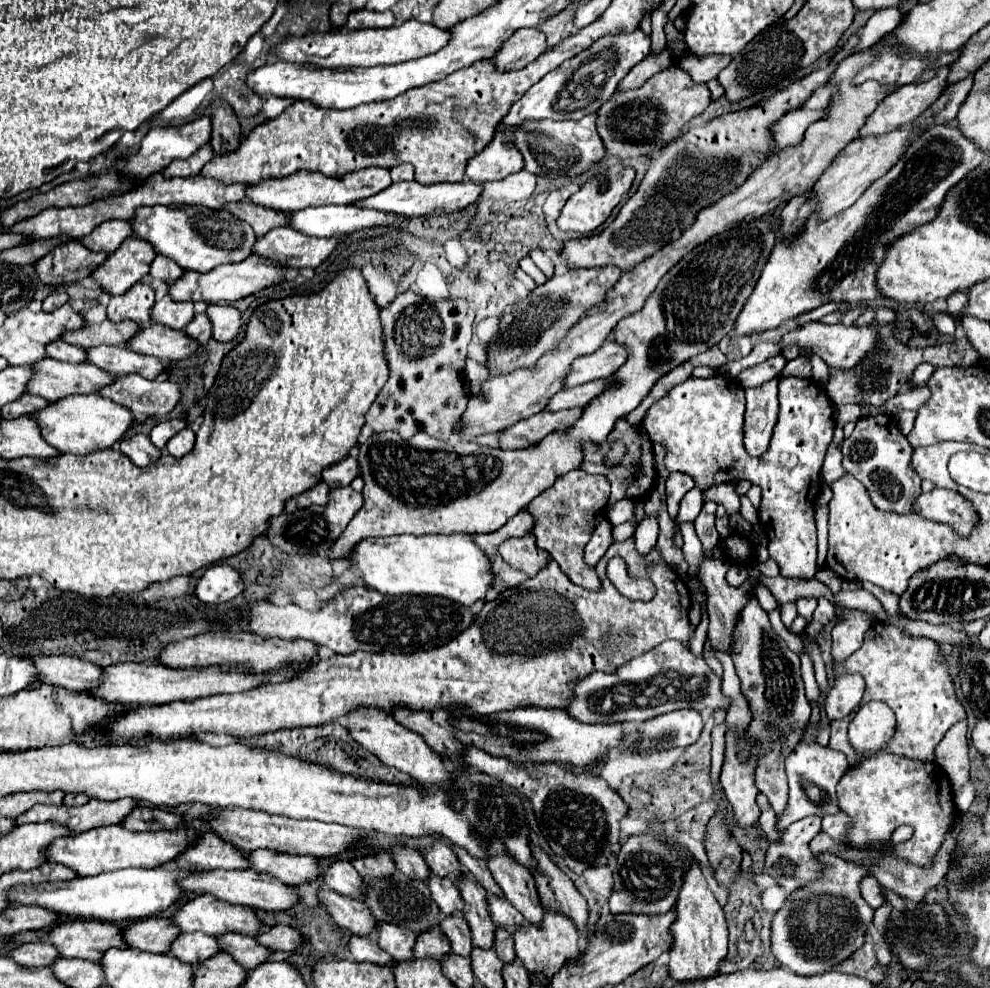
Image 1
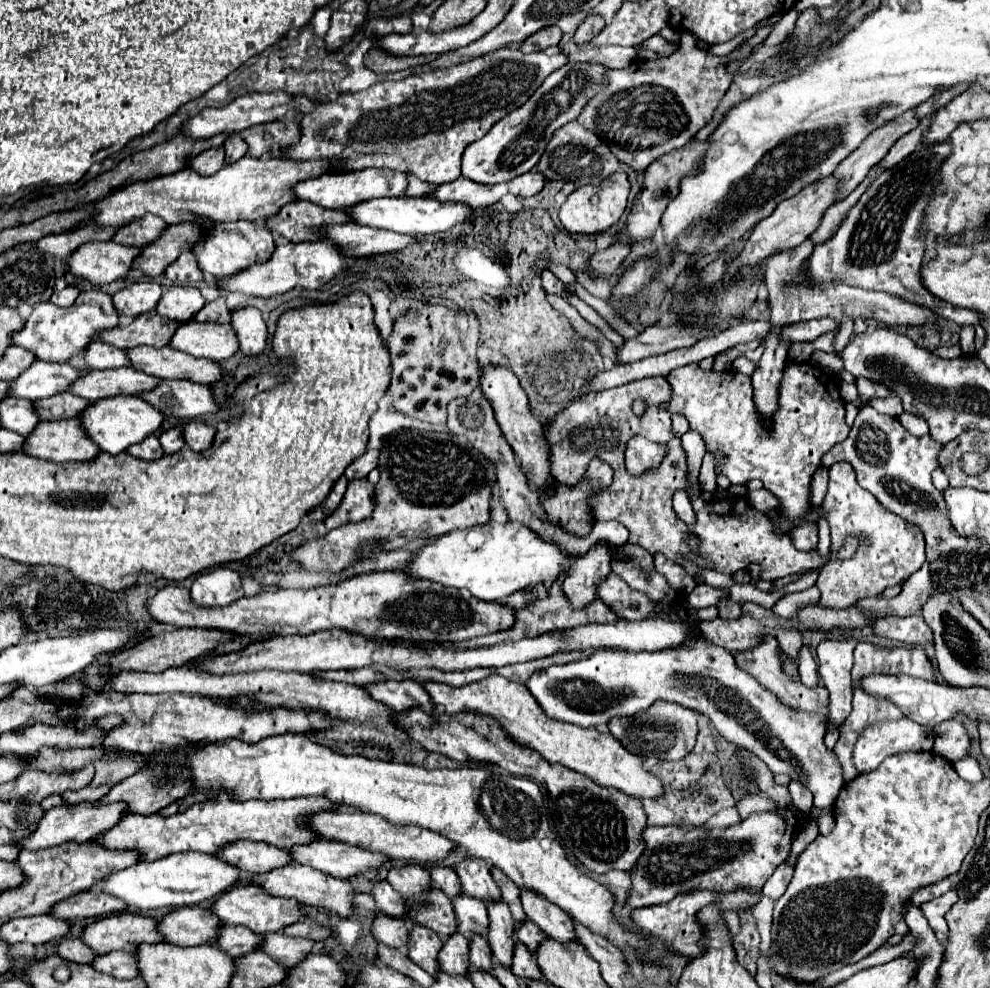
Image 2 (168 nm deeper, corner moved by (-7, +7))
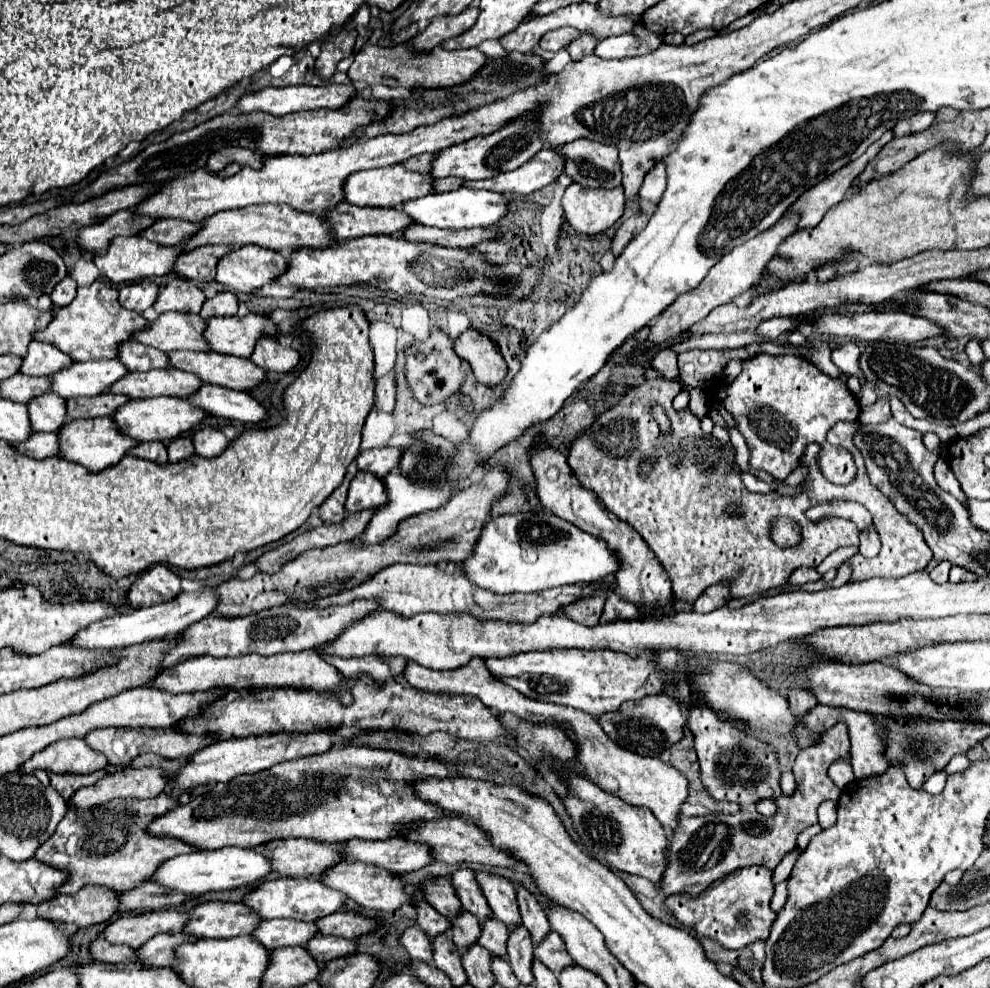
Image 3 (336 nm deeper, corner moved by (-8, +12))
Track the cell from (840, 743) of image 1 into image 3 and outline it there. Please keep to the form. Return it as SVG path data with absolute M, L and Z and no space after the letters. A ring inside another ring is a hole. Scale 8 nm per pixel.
M847 758L835 760L835 762L829 766L829 778L831 778L839 788L845 788L849 782L853 782L855 776L853 776L853 770L851 770L849 760L847 760Z

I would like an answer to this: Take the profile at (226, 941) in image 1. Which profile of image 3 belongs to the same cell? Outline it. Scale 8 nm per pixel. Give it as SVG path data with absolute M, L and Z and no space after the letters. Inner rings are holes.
M317 934L313 936L313 940L309 940L309 944L305 944L305 950L317 960L317 964L325 964L327 960L355 954L355 942L337 936Z

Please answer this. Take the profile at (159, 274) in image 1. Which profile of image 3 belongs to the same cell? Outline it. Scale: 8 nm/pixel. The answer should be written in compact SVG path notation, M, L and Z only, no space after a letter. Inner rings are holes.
M201 246L189 254L181 254L175 264L175 274L189 278L197 284L207 284L215 278L217 260L233 246Z

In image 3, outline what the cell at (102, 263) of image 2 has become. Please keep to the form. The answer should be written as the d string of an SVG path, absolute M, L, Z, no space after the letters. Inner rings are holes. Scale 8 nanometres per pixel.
M127 236L127 238L117 238L113 244L109 244L107 252L101 256L95 256L95 266L103 276L107 276L111 282L133 282L149 276L163 276L173 270L173 262L179 256L177 246L161 246L155 242L149 242L147 238L141 236Z

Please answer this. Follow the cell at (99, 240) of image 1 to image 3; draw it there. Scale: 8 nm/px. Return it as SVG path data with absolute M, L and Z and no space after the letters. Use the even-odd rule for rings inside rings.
M155 220L153 226L141 230L139 236L153 240L157 244L175 246L175 244L183 242L185 238L189 238L191 234L195 234L199 228L201 228L201 224L185 222L185 220Z

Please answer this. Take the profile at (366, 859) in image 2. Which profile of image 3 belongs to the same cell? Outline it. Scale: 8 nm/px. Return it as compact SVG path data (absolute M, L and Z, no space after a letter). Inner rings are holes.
M401 838L347 840L345 848L349 848L349 856L345 856L345 860L373 864L373 866L385 868L393 874L413 872L413 870L419 870L433 862L427 846L415 844L409 840L401 840Z

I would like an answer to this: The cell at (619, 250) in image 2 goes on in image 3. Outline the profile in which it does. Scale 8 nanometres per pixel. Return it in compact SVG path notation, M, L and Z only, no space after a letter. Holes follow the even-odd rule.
M639 214L627 218L627 220L621 224L621 228L615 232L613 240L611 240L611 250L613 250L613 254L619 256L619 254L623 252L623 248L625 248L645 226L647 226L647 218L643 218L643 216L639 216Z

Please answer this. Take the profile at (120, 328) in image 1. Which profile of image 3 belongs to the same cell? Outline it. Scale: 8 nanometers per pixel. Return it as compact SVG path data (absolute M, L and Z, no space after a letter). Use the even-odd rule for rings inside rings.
M165 312L157 320L145 328L145 332L137 332L133 340L153 346L163 352L171 350L207 350L203 340L205 320L195 314L183 312Z

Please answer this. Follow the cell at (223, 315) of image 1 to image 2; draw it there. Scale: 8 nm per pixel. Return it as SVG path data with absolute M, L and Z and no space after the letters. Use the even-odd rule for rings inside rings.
M246 307L232 311L232 327L236 329L240 351L244 355L260 355L266 349L268 329L258 309Z

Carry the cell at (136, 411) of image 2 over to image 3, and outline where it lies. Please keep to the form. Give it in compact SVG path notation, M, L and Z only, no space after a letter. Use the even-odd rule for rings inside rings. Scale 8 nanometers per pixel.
M159 396L153 400L129 400L129 404L123 404L121 408L117 408L117 412L113 412L113 422L115 428L139 442L145 440L159 440L159 442L169 442L171 438L177 438L179 434L193 430L203 418L207 416L207 412L203 412L201 408L191 406L189 402L181 400L181 398L171 398L171 396Z

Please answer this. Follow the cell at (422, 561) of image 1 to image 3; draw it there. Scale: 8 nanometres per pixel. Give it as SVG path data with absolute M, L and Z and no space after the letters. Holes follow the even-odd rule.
M547 510L539 516L531 512L517 512L487 520L471 556L459 564L473 584L495 594L541 592L545 588L565 584L595 582L619 570L617 558L603 540L579 530Z

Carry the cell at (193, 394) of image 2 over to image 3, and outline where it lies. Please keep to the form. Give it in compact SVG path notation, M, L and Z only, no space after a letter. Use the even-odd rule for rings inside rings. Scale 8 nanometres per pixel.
M201 384L197 396L189 396L187 402L193 402L193 406L205 410L211 416L239 420L245 424L257 424L267 416L265 408L247 392L237 392L213 384Z

